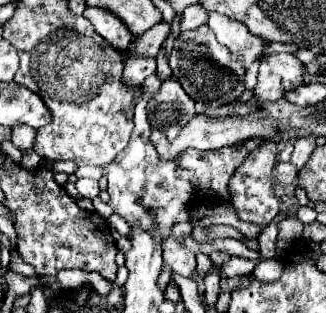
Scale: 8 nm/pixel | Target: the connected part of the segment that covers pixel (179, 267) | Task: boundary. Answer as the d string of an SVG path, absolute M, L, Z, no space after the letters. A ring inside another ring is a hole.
M167 236L163 240L167 246L163 248L163 260L167 266L171 266L171 270L179 276L191 276L195 270L195 254L189 252L187 248L179 246L179 242L175 240L175 236Z

